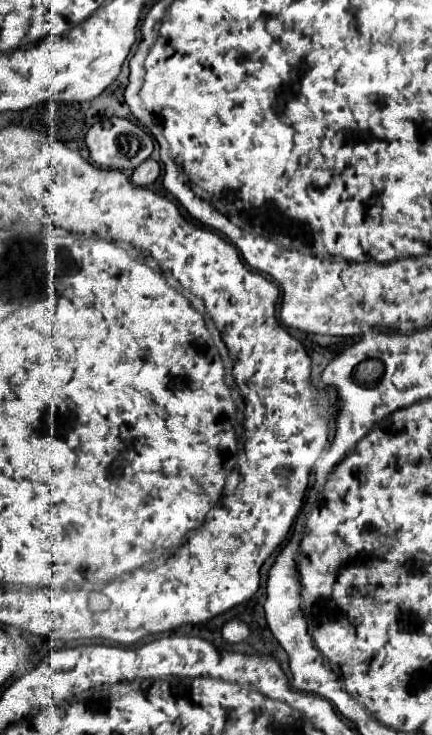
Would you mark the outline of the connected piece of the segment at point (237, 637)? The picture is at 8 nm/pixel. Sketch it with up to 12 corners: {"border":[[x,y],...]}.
{"border":[[241,620],[223,624],[223,638],[237,644],[249,636],[249,626]]}

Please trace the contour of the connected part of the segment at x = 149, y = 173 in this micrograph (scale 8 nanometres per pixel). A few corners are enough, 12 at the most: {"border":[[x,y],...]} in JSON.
{"border":[[149,158],[133,170],[137,186],[153,184],[160,176],[160,164]]}

